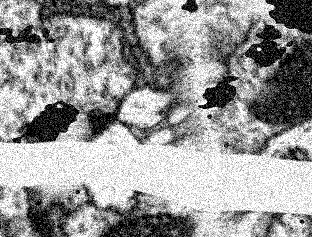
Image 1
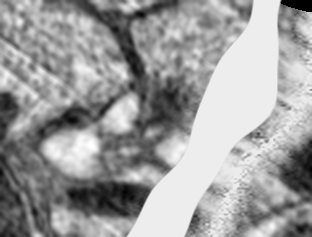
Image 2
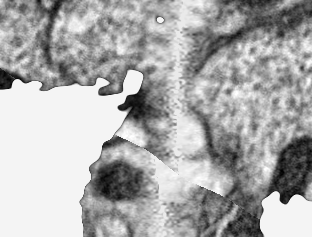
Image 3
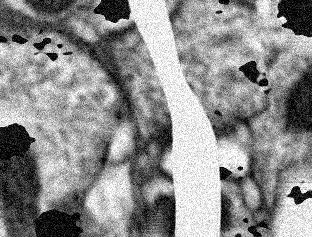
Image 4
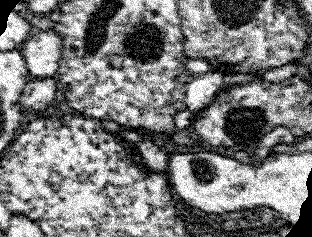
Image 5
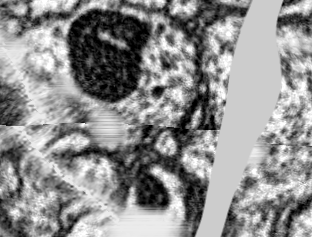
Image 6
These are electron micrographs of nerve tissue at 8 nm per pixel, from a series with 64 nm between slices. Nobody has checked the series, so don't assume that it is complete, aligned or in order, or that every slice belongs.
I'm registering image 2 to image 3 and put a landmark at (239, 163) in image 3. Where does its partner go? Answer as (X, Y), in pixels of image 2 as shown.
(49, 127)

